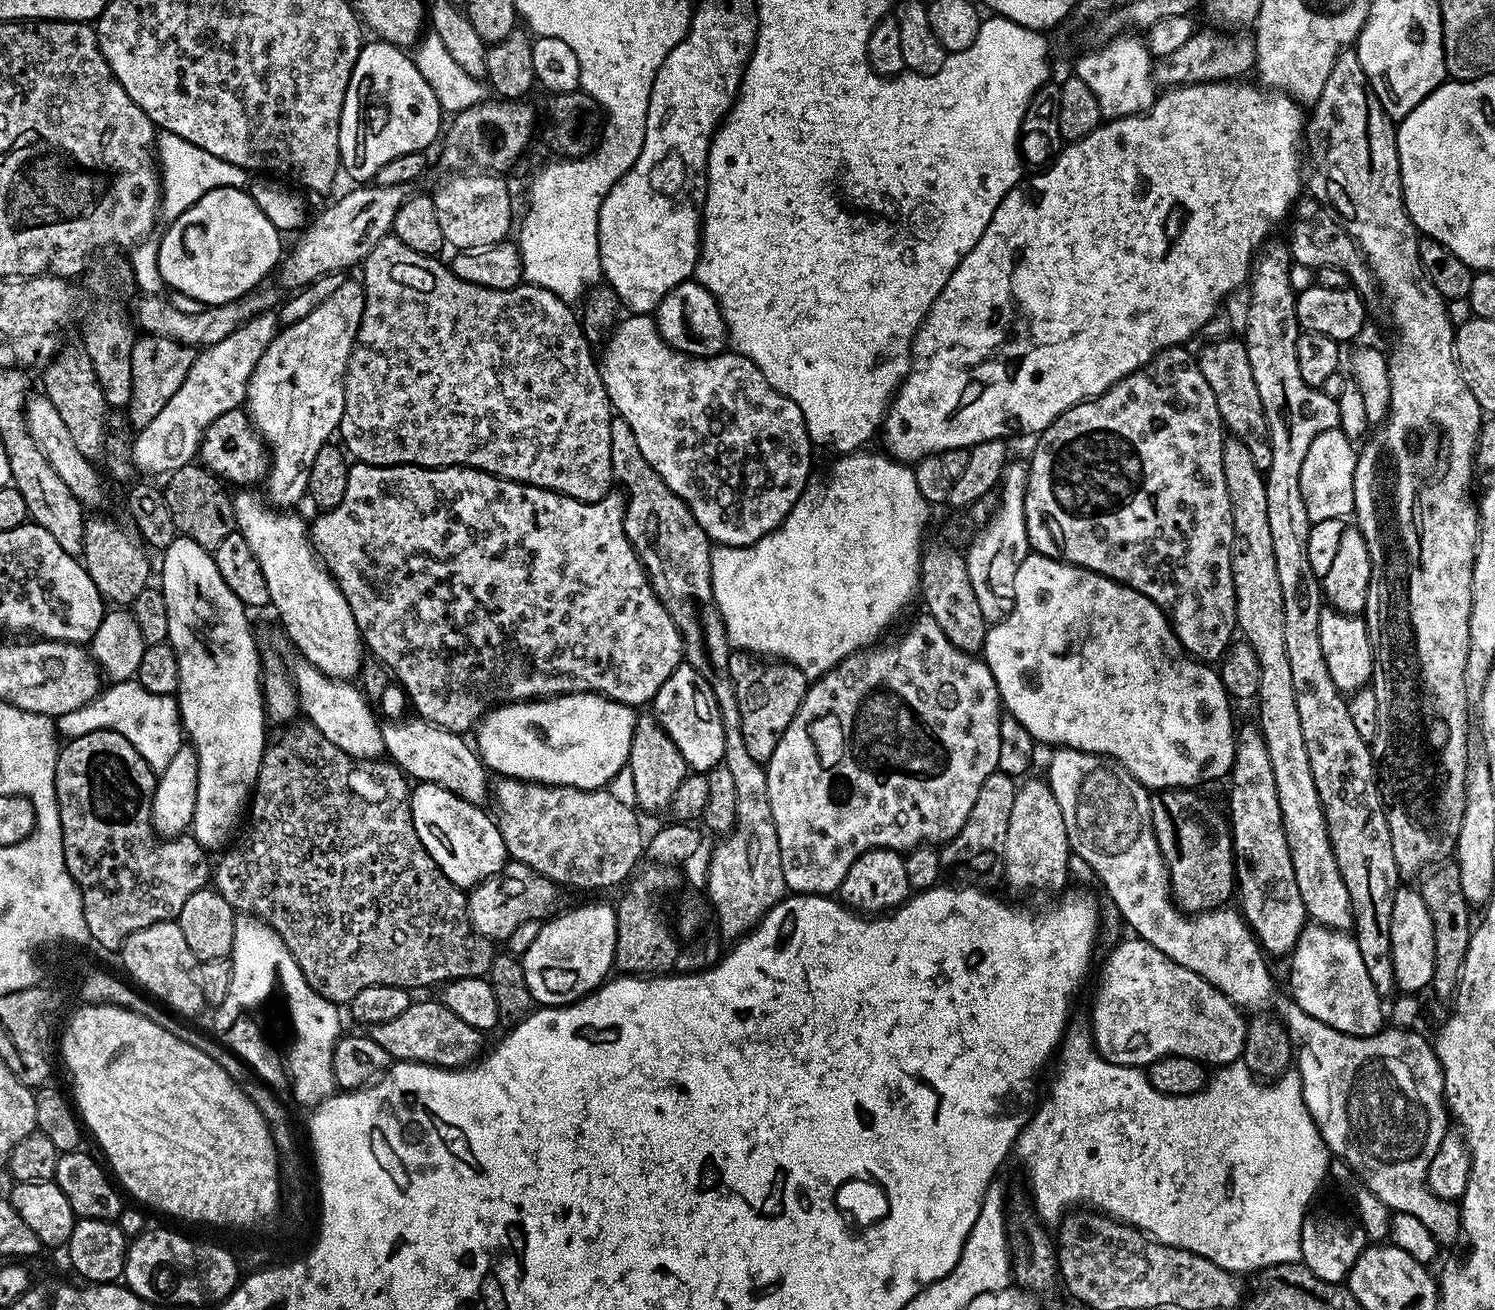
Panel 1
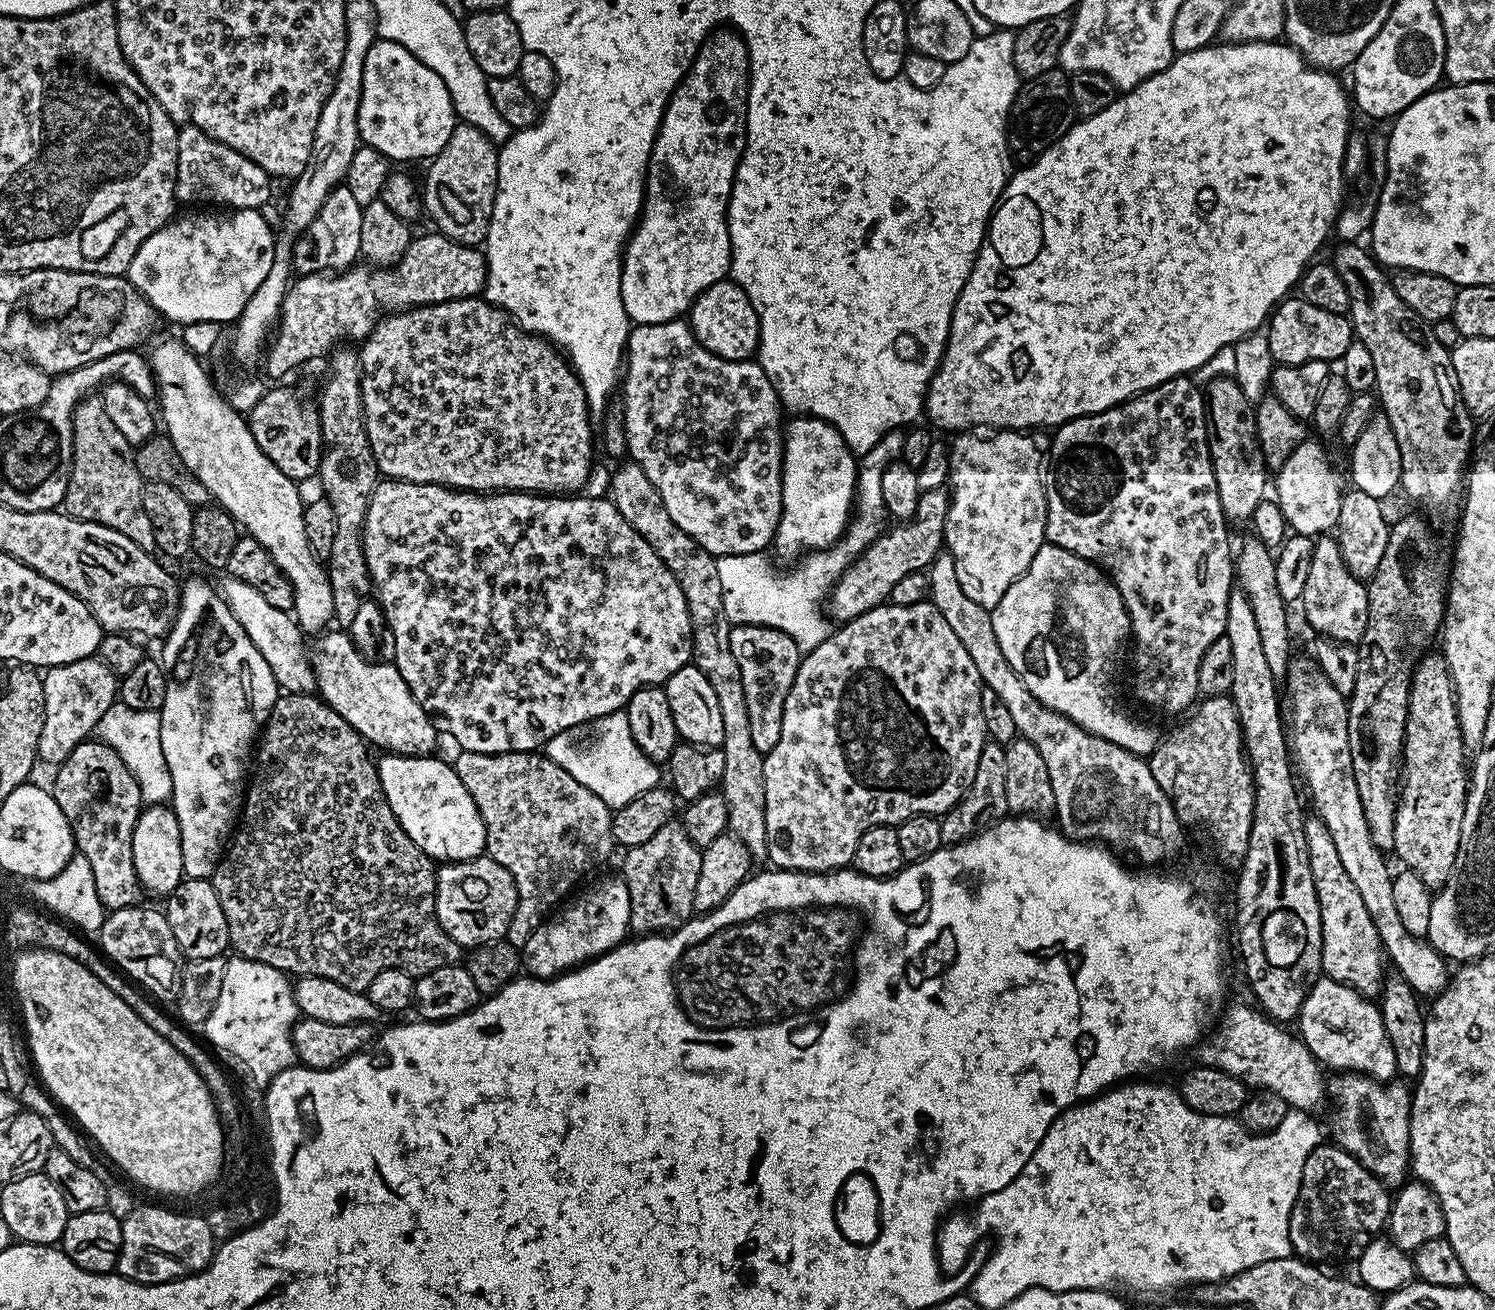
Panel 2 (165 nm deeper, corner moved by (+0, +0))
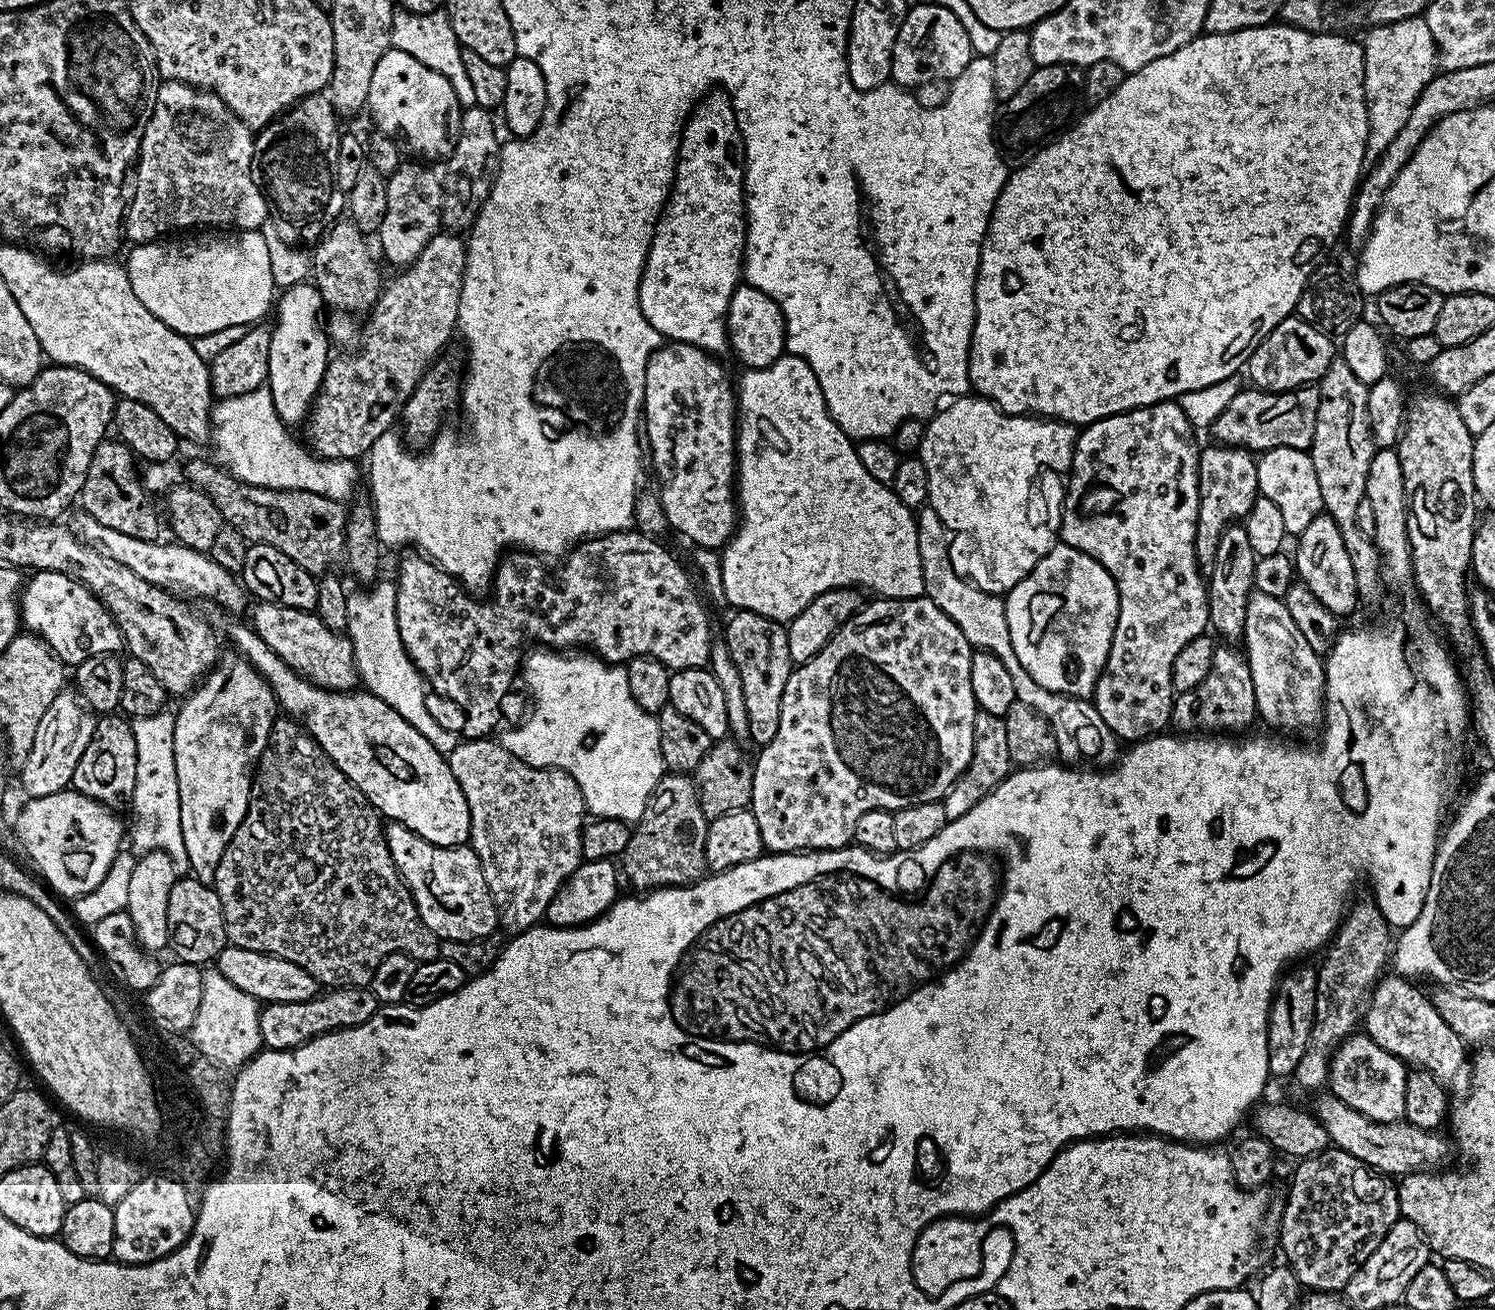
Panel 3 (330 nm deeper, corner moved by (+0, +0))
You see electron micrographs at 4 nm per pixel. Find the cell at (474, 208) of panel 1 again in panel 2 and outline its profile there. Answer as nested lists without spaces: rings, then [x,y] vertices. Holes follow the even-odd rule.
[[[460,122],[450,134],[450,142],[437,156],[431,157],[428,177],[424,184],[422,180],[424,210],[427,219],[432,219],[437,224],[433,225],[451,240],[469,246],[480,246],[487,241],[498,182],[497,151],[497,145],[482,130]]]

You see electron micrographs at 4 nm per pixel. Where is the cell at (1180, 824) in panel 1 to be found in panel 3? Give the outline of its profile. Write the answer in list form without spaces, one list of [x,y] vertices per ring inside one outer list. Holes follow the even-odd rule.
[[[1218,646],[1214,660],[1210,662],[1210,674],[1194,686],[1194,690],[1179,693],[1172,702],[1171,727],[1180,734],[1192,734],[1197,730],[1219,730],[1224,734],[1240,734],[1243,728],[1257,719],[1254,698],[1254,678],[1250,678],[1248,658],[1243,651],[1232,646]]]

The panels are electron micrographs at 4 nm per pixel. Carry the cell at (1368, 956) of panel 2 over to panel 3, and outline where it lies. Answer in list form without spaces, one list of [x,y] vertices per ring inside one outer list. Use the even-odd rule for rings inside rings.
[[[1399,974],[1391,975],[1385,975],[1371,991],[1362,1012],[1363,1031],[1374,1042],[1378,1042],[1378,1046],[1382,1046],[1382,1050],[1394,1054],[1399,1060],[1403,1060],[1405,1065],[1424,1068],[1430,1074],[1434,1074],[1436,1080],[1449,1082],[1448,1080],[1454,1079],[1459,1074],[1460,1067],[1463,1064],[1465,1067],[1466,1064],[1466,1056],[1464,1060],[1466,1045],[1463,1038],[1454,1034],[1450,1022],[1446,1022],[1446,1018],[1442,1018],[1442,1014],[1438,1014],[1438,1010],[1433,1006],[1426,992],[1424,996],[1423,990],[1415,988],[1412,985],[1415,983],[1411,979]]]

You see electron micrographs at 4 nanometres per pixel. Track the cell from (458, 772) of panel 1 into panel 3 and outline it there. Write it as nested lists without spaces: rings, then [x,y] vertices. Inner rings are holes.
[[[253,603],[252,631],[290,666],[296,674],[319,688],[328,688],[332,692],[347,692],[358,684],[356,662],[352,659],[352,642],[347,635],[332,632],[319,620],[315,611],[299,612],[290,606],[281,604]]]

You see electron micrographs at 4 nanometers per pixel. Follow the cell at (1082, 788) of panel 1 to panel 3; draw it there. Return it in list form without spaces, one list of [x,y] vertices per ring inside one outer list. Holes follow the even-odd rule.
[[[925,506],[919,509],[915,513],[915,518],[918,530],[918,554],[922,558],[924,595],[928,600],[934,602],[934,606],[938,606],[938,610],[942,610],[942,614],[946,614],[946,618],[950,618],[950,622],[954,622],[958,630],[962,630],[962,634],[966,634],[966,642],[971,644],[973,649],[992,652],[1000,659],[1002,666],[1006,666],[1010,679],[1014,682],[1016,698],[1048,720],[1050,730],[1056,739],[1059,759],[1065,765],[1079,765],[1080,756],[1084,760],[1089,760],[1092,763],[1089,765],[1092,766],[1115,765],[1118,760],[1118,751],[1116,752],[1118,738],[1110,730],[1110,726],[1102,722],[1102,714],[1098,714],[1096,705],[1088,698],[1063,696],[1061,692],[1046,690],[1046,686],[1038,686],[1038,682],[1034,682],[1034,678],[1026,674],[1010,642],[1004,600],[999,595],[978,590],[969,580],[963,580],[953,570],[952,564],[948,561],[950,533],[932,507]]]

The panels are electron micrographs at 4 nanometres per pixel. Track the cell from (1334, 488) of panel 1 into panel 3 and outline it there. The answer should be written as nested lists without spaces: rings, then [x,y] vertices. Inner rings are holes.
[[[1271,448],[1269,452],[1263,453],[1256,461],[1258,470],[1259,495],[1265,496],[1278,506],[1278,511],[1282,514],[1282,521],[1285,523],[1287,535],[1292,538],[1299,537],[1301,532],[1314,522],[1316,516],[1324,512],[1322,502],[1322,490],[1318,487],[1318,474],[1314,474],[1314,462],[1308,452],[1294,450],[1293,448]]]

